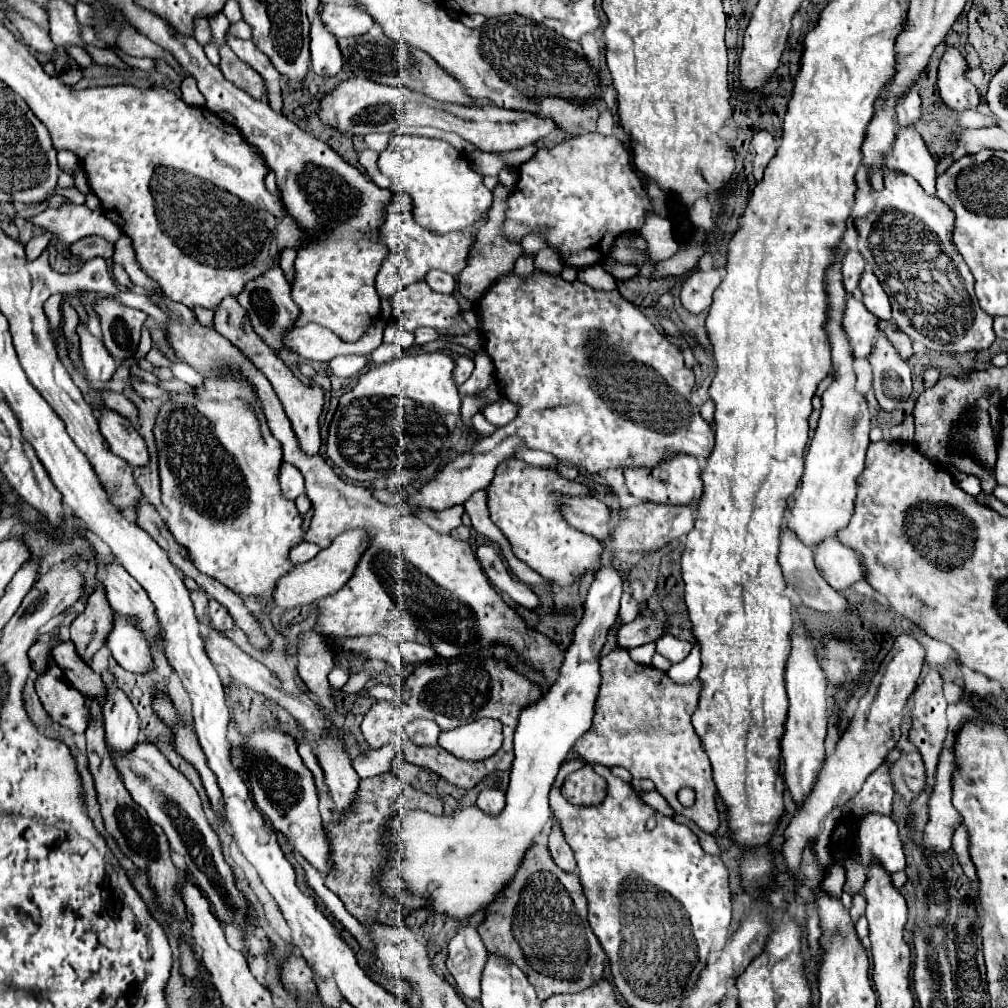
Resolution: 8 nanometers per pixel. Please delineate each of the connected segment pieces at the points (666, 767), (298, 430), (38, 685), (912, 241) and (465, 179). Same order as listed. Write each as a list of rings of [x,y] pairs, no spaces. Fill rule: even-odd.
[[[615,649],[609,655],[603,655],[599,661],[599,673],[601,673],[601,687],[595,703],[595,715],[591,729],[583,733],[575,741],[575,751],[579,757],[591,767],[595,763],[605,767],[625,767],[635,779],[651,779],[657,787],[657,791],[667,799],[667,803],[673,807],[675,813],[685,815],[693,823],[697,823],[705,833],[715,833],[721,825],[719,809],[717,809],[717,787],[713,781],[713,769],[705,755],[705,747],[699,741],[699,735],[695,733],[695,727],[691,725],[691,715],[695,713],[695,707],[699,703],[699,691],[701,691],[701,679],[695,679],[687,685],[675,683],[667,671],[661,671],[651,665],[639,665],[635,663],[627,651]],[[681,787],[691,787],[697,793],[693,807],[683,807],[677,801],[677,791]]]
[[[225,297],[215,309],[213,309],[213,329],[219,331],[223,337],[227,337],[273,385],[277,397],[281,399],[283,403],[283,409],[291,421],[291,427],[293,427],[293,433],[299,441],[299,449],[305,453],[305,455],[317,455],[319,451],[319,445],[321,445],[321,437],[319,437],[319,413],[321,413],[321,407],[323,407],[323,391],[319,387],[305,387],[285,365],[279,357],[275,357],[273,349],[253,331],[251,327],[251,321],[247,317],[247,311],[237,303],[235,297]]]
[[[51,661],[43,673],[35,679],[35,691],[49,713],[49,717],[73,733],[85,733],[87,727],[87,707],[83,695],[63,679],[63,671]]]
[[[899,127],[891,151],[885,155],[883,167],[883,189],[875,191],[871,187],[869,175],[871,171],[861,165],[857,171],[857,193],[855,193],[855,205],[851,211],[851,217],[855,221],[859,243],[857,249],[865,257],[865,261],[873,267],[879,283],[887,291],[891,305],[893,305],[893,321],[911,337],[921,341],[925,347],[933,351],[979,351],[993,343],[993,317],[987,315],[975,297],[973,291],[973,275],[969,267],[965,265],[961,253],[955,249],[951,233],[955,215],[953,211],[935,195],[935,161],[929,155],[921,135],[913,127]]]
[[[397,135],[391,139],[389,147],[381,151],[379,169],[389,179],[395,179],[401,183],[401,189],[413,199],[413,219],[429,231],[451,233],[451,231],[467,229],[469,225],[475,225],[481,219],[487,219],[487,211],[493,201],[491,191],[483,185],[483,177],[475,169],[471,169],[471,163],[467,161],[467,157],[445,141],[417,137],[417,135]]]

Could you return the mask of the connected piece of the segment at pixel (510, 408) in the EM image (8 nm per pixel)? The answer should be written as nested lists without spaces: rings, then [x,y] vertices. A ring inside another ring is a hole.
[[[505,397],[499,399],[499,401],[495,401],[495,403],[491,403],[491,405],[483,411],[485,419],[487,419],[489,423],[497,425],[497,427],[503,427],[503,425],[507,425],[509,421],[513,421],[513,419],[517,417],[517,413],[519,413],[519,405],[513,403],[513,401],[509,401],[509,399],[505,399]]]

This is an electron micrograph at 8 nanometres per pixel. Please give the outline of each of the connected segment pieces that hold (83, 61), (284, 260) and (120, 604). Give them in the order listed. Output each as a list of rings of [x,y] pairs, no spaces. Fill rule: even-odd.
[[[68,46],[66,47],[68,55],[75,60],[75,62],[82,68],[88,68],[94,65],[91,57],[79,46]]]
[[[285,247],[285,249],[281,251],[281,259],[279,259],[279,265],[281,265],[281,269],[285,271],[285,277],[287,277],[289,283],[291,283],[291,275],[293,275],[295,255],[297,255],[297,251],[295,251],[293,247]]]
[[[117,561],[103,565],[101,585],[111,609],[137,617],[137,625],[143,629],[145,637],[153,641],[159,633],[159,625],[155,619],[155,607],[151,607],[143,587],[139,587],[139,583],[135,583],[135,579],[131,579]]]

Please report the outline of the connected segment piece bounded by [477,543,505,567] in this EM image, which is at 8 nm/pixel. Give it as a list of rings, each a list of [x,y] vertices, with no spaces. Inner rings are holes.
[[[483,543],[483,545],[477,547],[477,557],[479,559],[489,559],[489,561],[483,561],[483,567],[505,567],[501,561],[497,561],[499,555],[495,555],[493,547],[487,545],[487,543]]]

